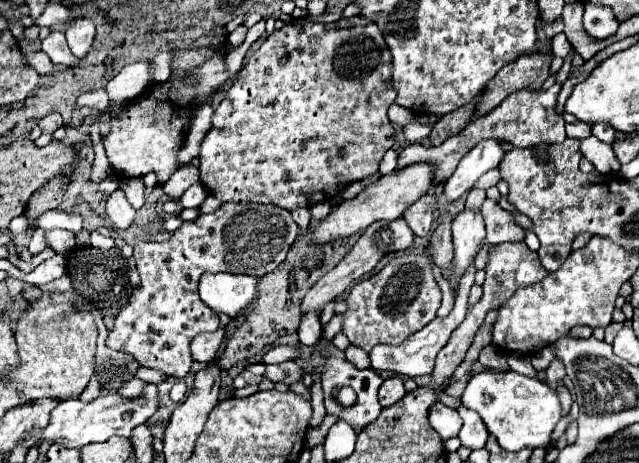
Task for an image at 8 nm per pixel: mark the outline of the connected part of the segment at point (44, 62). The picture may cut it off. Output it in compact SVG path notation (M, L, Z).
M36 51L36 53L30 53L30 55L24 55L26 61L40 73L40 75L50 75L50 71L54 71L56 67L50 63L50 59L42 53L42 51Z

